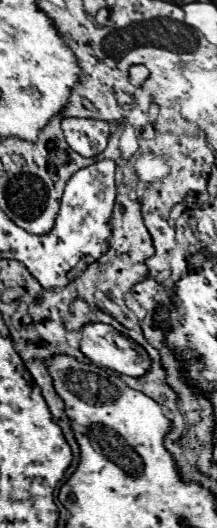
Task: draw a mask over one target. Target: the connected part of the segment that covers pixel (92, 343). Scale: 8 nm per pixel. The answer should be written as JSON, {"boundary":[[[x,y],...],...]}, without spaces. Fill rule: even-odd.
{"boundary":[[[108,324],[84,326],[80,350],[92,362],[100,364],[102,368],[110,368],[118,374],[142,378],[150,372],[150,356],[146,354],[146,350],[136,342],[132,344],[120,334],[116,348],[116,330]]]}

